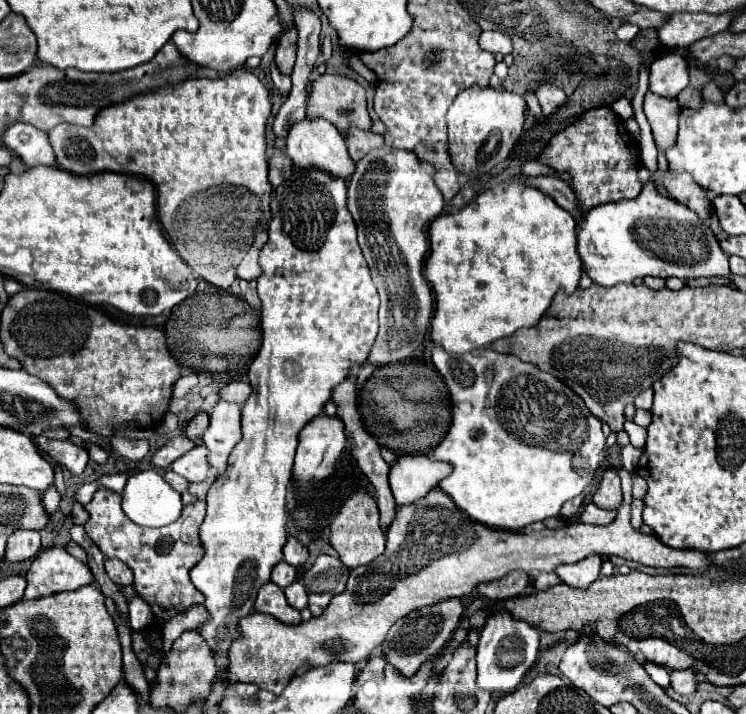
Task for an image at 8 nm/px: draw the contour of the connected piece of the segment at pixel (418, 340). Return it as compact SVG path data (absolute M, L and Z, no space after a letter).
M378 147L378 151L370 151L368 155L364 155L364 159L360 159L360 163L356 163L356 173L352 175L348 185L348 211L358 225L358 243L362 247L364 259L372 273L372 281L382 299L380 331L366 359L366 363L370 365L386 365L406 359L408 353L414 353L422 345L428 333L434 301L432 301L432 289L424 279L422 267L424 267L424 255L428 251L430 223L442 213L442 209L444 209L444 199L434 183L434 169L422 163L416 155L412 155L412 151Z

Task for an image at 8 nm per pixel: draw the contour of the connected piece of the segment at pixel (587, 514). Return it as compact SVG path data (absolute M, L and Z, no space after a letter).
M590 503L584 513L580 515L580 521L582 523L592 523L592 525L608 525L616 519L616 511L608 511L608 509L602 509L594 503Z

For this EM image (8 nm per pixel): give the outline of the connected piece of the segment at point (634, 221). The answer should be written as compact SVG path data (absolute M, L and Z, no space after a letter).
M520 177L528 185L538 187L546 195L550 195L562 209L566 209L578 227L576 241L578 241L578 255L582 261L582 271L598 285L612 287L618 283L634 283L638 279L644 279L648 275L654 277L680 277L680 279L694 279L694 277L714 277L714 275L730 275L728 257L720 249L720 243L712 229L704 223L696 225L696 213L690 211L684 205L678 205L676 201L662 195L656 185L650 181L636 199L628 201L616 201L616 203L602 203L598 207L592 207L586 213L580 213L580 203L570 185L566 185L560 179L554 177Z

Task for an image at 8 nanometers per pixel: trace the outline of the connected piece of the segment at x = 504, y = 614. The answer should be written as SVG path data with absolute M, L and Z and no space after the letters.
M496 611L492 617L488 617L480 641L478 641L478 687L486 689L490 693L508 693L514 691L524 673L534 665L538 655L538 631L528 625L526 621L514 619L508 611Z

